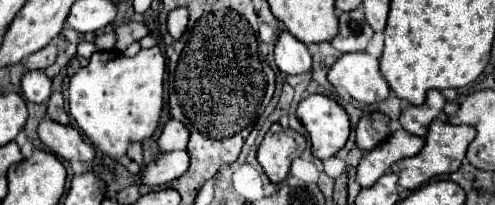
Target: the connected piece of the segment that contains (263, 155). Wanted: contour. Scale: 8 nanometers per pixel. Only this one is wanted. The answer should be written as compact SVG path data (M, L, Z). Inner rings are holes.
M280 124L270 126L258 148L258 162L272 184L280 184L288 176L292 160L304 152L304 146L306 138L302 134Z

